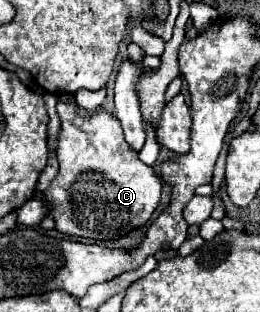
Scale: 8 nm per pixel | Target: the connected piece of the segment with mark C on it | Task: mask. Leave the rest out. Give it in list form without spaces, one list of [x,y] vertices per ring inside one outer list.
[[[57,104],[57,114],[61,118],[61,130],[57,136],[57,160],[59,160],[59,174],[53,178],[45,196],[53,202],[51,216],[57,222],[57,230],[71,236],[83,238],[123,238],[135,228],[147,224],[151,214],[155,212],[159,198],[161,198],[161,180],[157,178],[155,170],[139,160],[139,154],[125,144],[121,124],[105,110],[95,110],[89,120],[81,120],[77,116],[73,104]]]

